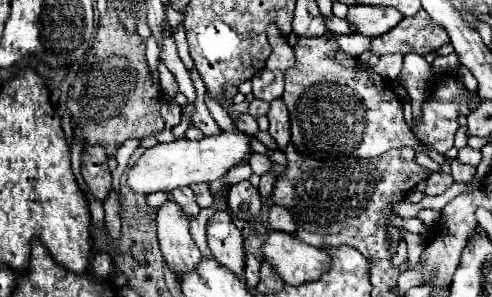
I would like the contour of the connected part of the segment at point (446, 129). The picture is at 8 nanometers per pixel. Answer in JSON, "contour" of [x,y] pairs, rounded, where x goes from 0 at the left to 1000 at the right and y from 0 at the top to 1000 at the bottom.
{"contour":[[[864,330],[860,404],[852,424],[839,418],[839,444],[860,485],[872,485],[892,519],[904,519],[913,498],[921,498],[921,458],[933,431],[929,391],[933,391],[929,350]]]}

